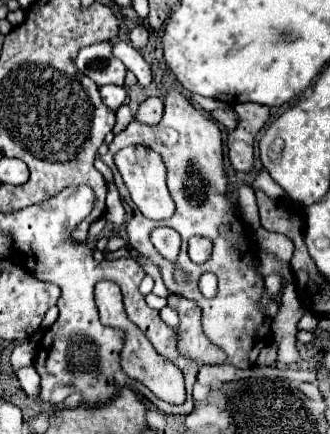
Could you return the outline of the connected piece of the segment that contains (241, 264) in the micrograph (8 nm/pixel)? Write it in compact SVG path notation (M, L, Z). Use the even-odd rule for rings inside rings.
M180 89L168 91L164 99L164 117L158 125L148 127L138 123L136 119L118 135L114 135L114 141L108 147L108 153L102 155L102 161L110 167L114 173L114 183L120 189L122 199L133 208L133 217L126 225L128 243L132 249L136 249L140 255L150 257L154 263L160 265L164 283L170 293L194 299L202 307L202 327L208 339L218 345L226 355L228 363L234 367L254 367L260 351L270 345L272 331L270 331L270 317L262 313L262 297L264 297L264 281L254 265L254 253L242 253L240 247L244 247L238 239L234 239L234 233L248 233L242 225L240 217L236 215L236 203L228 199L228 175L224 171L224 155L222 155L222 141L220 141L220 129L212 119L206 119ZM129 145L144 145L162 155L168 169L168 189L176 203L176 215L172 215L166 221L152 221L146 219L136 209L130 193L122 181L116 165L112 163L112 157L124 147ZM156 225L172 227L182 237L182 247L178 261L172 263L164 259L160 253L156 253L154 245L150 243L150 231ZM192 235L204 235L212 241L214 251L210 261L204 265L196 265L188 257L188 239ZM174 267L182 267L190 273L190 281L186 285L176 285L172 279ZM204 271L212 271L218 277L218 295L216 299L204 299L204 295L198 289L200 275Z

